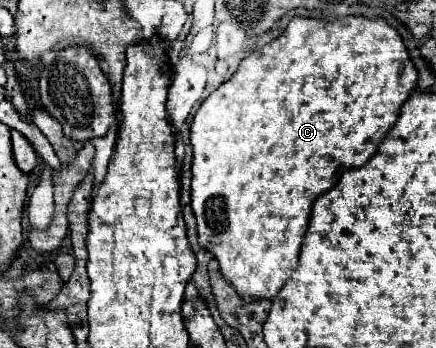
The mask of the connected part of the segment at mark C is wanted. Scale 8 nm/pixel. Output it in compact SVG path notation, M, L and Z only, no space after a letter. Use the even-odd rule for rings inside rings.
M295 16L285 32L267 44L261 52L249 54L237 68L231 80L221 84L213 94L209 94L199 106L193 122L191 122L191 146L193 146L193 180L191 180L191 208L197 218L199 244L211 252L211 256L219 262L219 270L223 278L235 286L237 294L245 298L245 302L253 300L273 300L275 292L279 292L285 282L291 278L293 268L297 266L299 250L303 236L309 226L309 214L315 198L325 194L339 182L341 174L351 168L363 166L379 148L389 128L395 124L403 102L411 96L417 84L417 70L409 60L405 44L395 28L391 28L383 18L365 18L365 16L345 16L341 20L317 20L317 18L299 18Z

